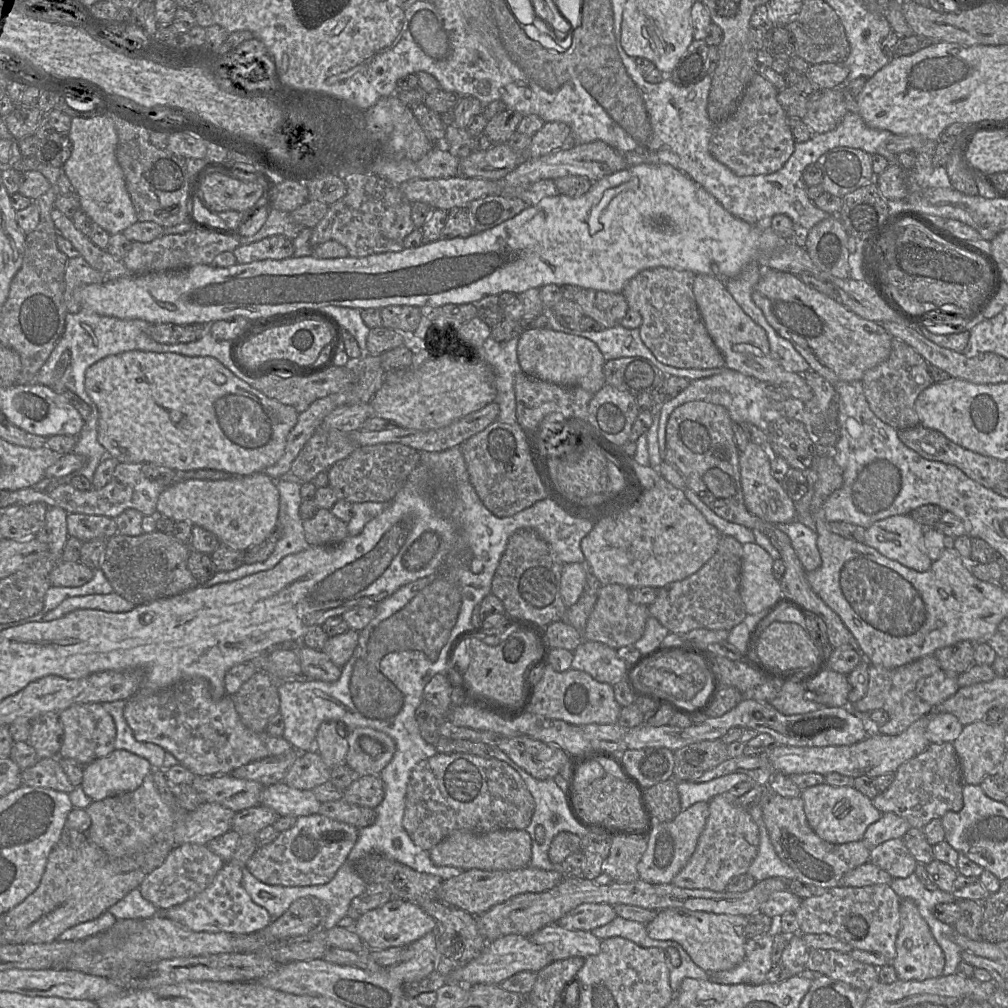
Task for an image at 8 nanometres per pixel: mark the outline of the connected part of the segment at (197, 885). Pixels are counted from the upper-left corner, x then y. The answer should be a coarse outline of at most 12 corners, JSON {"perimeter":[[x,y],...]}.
{"perimeter":[[180,844],[139,889],[167,910],[194,898],[224,863],[208,845]]}

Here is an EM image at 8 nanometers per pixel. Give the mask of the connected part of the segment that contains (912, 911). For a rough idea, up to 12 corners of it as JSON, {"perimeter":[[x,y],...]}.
{"perimeter":[[900,899],[898,979],[943,975],[945,955],[916,903]]}

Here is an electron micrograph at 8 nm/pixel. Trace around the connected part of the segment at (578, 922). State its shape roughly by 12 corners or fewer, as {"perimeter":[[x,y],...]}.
{"perimeter":[[584,903],[558,924],[591,931],[617,916],[607,903]]}

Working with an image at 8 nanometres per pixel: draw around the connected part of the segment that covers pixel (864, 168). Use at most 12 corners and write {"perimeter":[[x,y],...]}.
{"perimeter":[[837,147],[815,164],[841,198],[875,179],[871,155]]}

